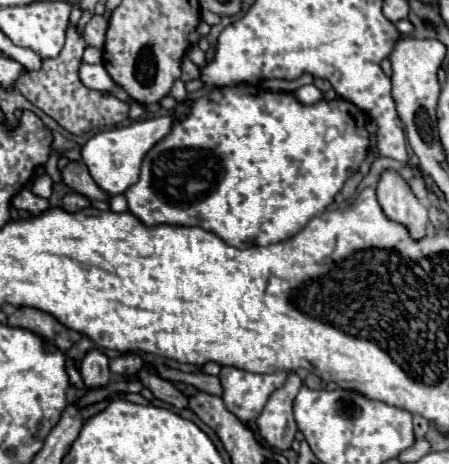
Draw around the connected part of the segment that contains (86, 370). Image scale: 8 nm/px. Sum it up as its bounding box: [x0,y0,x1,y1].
[81,348,109,388]

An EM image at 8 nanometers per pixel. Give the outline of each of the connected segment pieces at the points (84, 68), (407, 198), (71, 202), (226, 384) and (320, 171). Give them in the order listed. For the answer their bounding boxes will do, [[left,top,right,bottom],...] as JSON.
[[79,64,115,92],[377,170,427,238],[63,192,91,212],[219,366,289,422],[123,84,369,248]]

